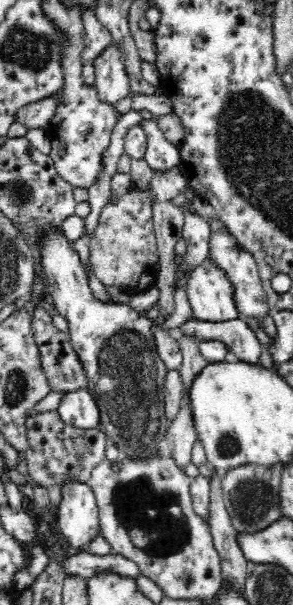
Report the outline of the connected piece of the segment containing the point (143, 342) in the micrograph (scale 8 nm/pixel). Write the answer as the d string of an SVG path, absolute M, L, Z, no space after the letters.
M49 224L46 228L43 228L40 231L40 234L36 237L36 239L38 239L36 241L36 254L37 260L40 262L40 267L42 268L43 283L45 284L47 292L53 298L53 303L55 305L55 309L58 311L58 314L63 315L63 317L68 320L67 332L69 333L71 344L73 344L73 348L75 348L75 351L79 354L79 360L81 360L81 364L83 364L83 368L85 368L85 372L87 372L87 380L89 380L89 383L87 383L86 389L93 394L93 397L97 400L97 406L99 406L99 410L101 410L100 429L104 431L109 439L115 440L115 445L117 445L118 449L121 449L126 455L137 456L137 458L139 456L151 455L153 452L159 450L158 441L167 431L168 425L171 423L171 421L167 421L167 419L164 418L163 396L164 383L169 369L164 364L164 361L159 357L157 351L157 344L155 343L155 336L153 333L156 329L155 325L153 325L151 319L147 318L145 315L137 313L131 306L129 306L129 304L105 303L104 301L99 301L94 298L88 284L89 280L87 280L85 269L83 268L83 264L80 262L81 256L77 253L78 251L73 248L73 243L71 243L69 238L67 238L67 234L65 234L65 230L63 230L62 226Z

